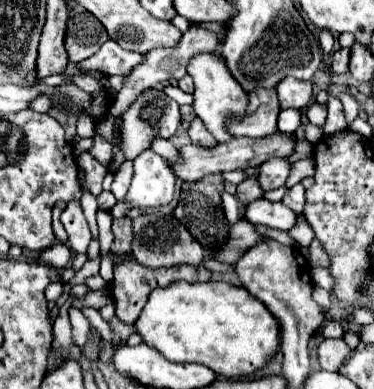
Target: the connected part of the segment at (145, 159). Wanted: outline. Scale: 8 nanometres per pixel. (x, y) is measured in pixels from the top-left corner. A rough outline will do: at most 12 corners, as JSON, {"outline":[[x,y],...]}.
{"outline":[[145,150],[125,202],[169,204],[177,180],[169,162]]}

